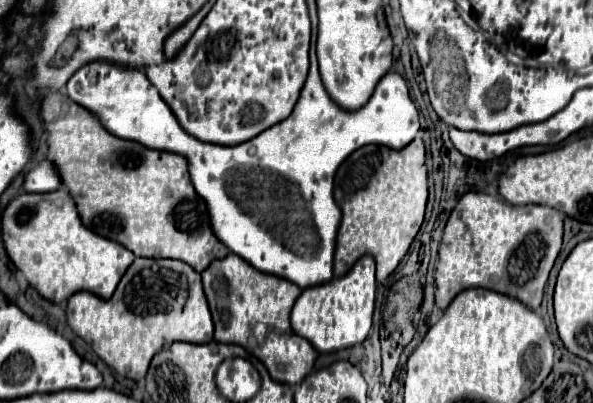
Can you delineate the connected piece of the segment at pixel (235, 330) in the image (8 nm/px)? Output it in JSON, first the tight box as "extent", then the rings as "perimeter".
{"extent":[203,254,317,386],"perimeter":[[[229,254],[223,260],[215,260],[203,272],[203,288],[205,288],[209,308],[211,308],[211,316],[213,316],[213,324],[215,324],[215,340],[217,342],[243,346],[247,352],[257,356],[267,366],[267,370],[269,370],[269,374],[275,382],[293,386],[293,384],[299,384],[309,374],[309,370],[315,364],[317,350],[305,338],[297,336],[289,326],[289,312],[295,304],[295,298],[301,294],[301,288],[297,284],[293,284],[285,278],[273,276],[273,274],[259,272],[249,262],[245,262],[241,256]]]}

